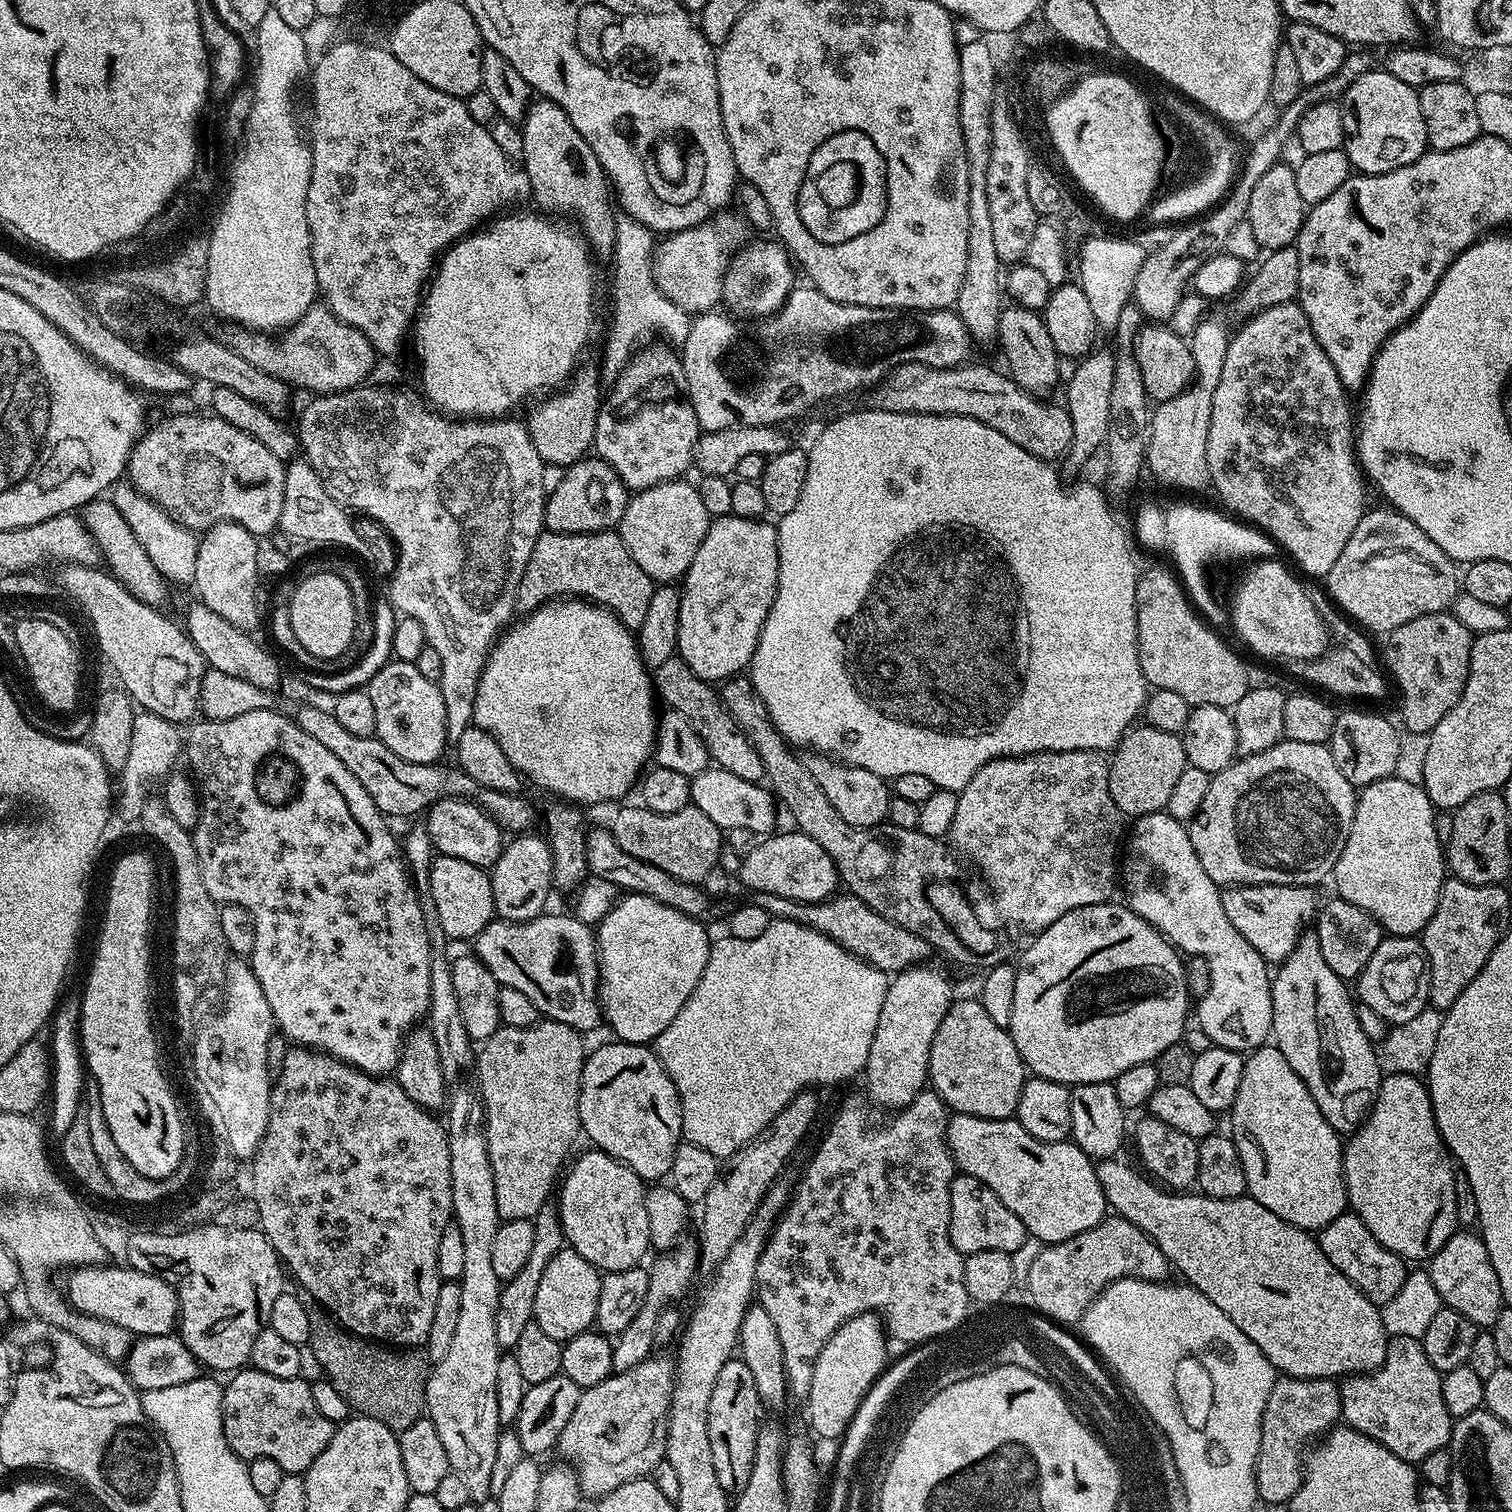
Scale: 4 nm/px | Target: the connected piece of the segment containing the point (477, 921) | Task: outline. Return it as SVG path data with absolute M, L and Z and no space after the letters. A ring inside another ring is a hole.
M437 855L430 866L430 903L436 911L436 920L439 931L444 932L449 941L468 940L475 941L476 935L489 924L496 916L494 906L494 890L492 889L492 877L487 871L470 862L462 862L462 858L450 858Z

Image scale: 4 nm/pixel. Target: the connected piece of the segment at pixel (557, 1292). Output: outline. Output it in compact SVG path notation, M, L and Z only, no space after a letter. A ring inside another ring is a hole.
M564 1247L561 1252L550 1258L550 1266L546 1266L542 1274L542 1282L538 1282L538 1298L534 1298L534 1322L550 1334L550 1338L566 1341L578 1334L589 1331L595 1325L596 1311L598 1310L598 1294L600 1293L601 1273L582 1254L572 1248Z

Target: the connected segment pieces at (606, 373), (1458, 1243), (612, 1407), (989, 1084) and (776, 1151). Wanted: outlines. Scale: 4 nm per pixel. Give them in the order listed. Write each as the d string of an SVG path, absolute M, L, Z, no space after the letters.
M617 215L614 249L616 270L612 274L612 326L608 330L608 341L604 344L604 361L598 364L600 379L605 385L610 386L618 379L632 359L634 349L652 338L647 336L657 332L660 335L657 337L663 338L669 345L683 346L686 334L690 334L692 320L689 313L674 306L674 302L670 302L670 298L666 298L654 282L652 257L657 247L657 237L649 228L642 226L642 222L632 216Z
M1457 1230L1446 1246L1442 1246L1442 1250L1438 1250L1438 1254L1427 1261L1426 1271L1430 1282L1434 1282L1434 1290L1438 1290L1443 1307L1458 1310L1458 1314L1466 1314L1466 1318L1470 1318L1477 1329L1491 1329L1505 1302L1483 1236L1472 1230Z
M652 1354L634 1366L634 1370L617 1372L598 1382L598 1386L581 1391L578 1406L574 1406L574 1414L570 1414L570 1422L566 1422L566 1430L562 1430L560 1435L558 1453L561 1461L575 1468L581 1493L585 1497L599 1498L610 1494L610 1490L618 1490L618 1486L626 1482L645 1479L654 1466L665 1459L668 1411L675 1381L675 1363L669 1357L667 1360L664 1354Z
M957 999L948 1007L946 1018L942 1018L942 1026L938 1026L938 1034L934 1034L934 1042L930 1046L928 1084L931 1091L937 1092L953 1113L991 1120L1013 1119L1025 1079L1024 1059L1018 1054L1018 1046L1014 1046L1011 1031L998 1026L998 1022L993 1022L979 999Z
M812 1090L799 1092L789 1104L742 1150L738 1150L732 1156L727 1157L721 1163L718 1178L714 1178L714 1186L710 1189L710 1194L702 1202L704 1213L700 1216L700 1242L698 1241L699 1263L706 1266L715 1266L730 1254L730 1248L742 1234L756 1211L760 1209L760 1204L764 1200L764 1195L777 1183L780 1171L788 1164L788 1159L796 1152L796 1147L808 1136L808 1131L812 1128L812 1122L820 1110L820 1100L817 1093Z

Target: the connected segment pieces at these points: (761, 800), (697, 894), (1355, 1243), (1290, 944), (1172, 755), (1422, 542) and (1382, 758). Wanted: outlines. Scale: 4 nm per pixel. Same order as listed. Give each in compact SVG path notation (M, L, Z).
M715 766L691 777L691 782L691 807L702 810L702 814L706 814L706 818L710 818L710 822L714 822L720 829L741 828L744 832L768 834L777 827L775 824L778 804L767 787L746 782L746 778L737 778L735 774L730 774L730 770Z
M607 827L596 828L587 833L586 842L586 862L588 871L598 878L606 878L606 882L614 882L617 890L623 890L631 894L637 892L643 896L654 898L654 902L662 902L662 906L670 906L687 916L697 918L703 917L703 912L707 910L710 897L700 884L687 884L670 874L666 870L658 870L658 866L650 866L622 850L618 842L612 837L611 831Z
M1355 1214L1334 1218L1334 1222L1319 1229L1318 1243L1322 1254L1326 1254L1326 1258L1330 1258L1330 1262L1334 1262L1334 1266L1338 1266L1338 1270L1346 1274L1348 1281L1372 1304L1383 1306L1394 1298L1394 1294L1398 1294L1398 1290L1402 1290L1402 1282L1406 1282L1410 1271L1409 1265L1404 1257L1382 1246L1382 1242L1370 1234L1370 1230Z
M1246 884L1225 887L1220 893L1220 901L1226 918L1230 918L1230 926L1258 950L1263 960L1276 966L1296 948L1300 933L1307 925L1304 923L1315 917L1318 911L1316 891L1312 886L1294 884Z
M1151 726L1140 727L1124 733L1108 760L1110 798L1114 798L1114 806L1118 806L1118 810L1128 818L1165 811L1182 770L1190 766L1183 739L1177 733Z
M1383 507L1365 511L1362 522L1350 534L1350 542L1346 542L1326 577L1329 594L1340 603L1339 611L1372 634L1387 634L1422 614L1449 611L1458 595L1458 568L1453 560L1410 518L1391 507Z
M1341 711L1334 722L1330 747L1343 776L1353 786L1363 786L1387 780L1395 773L1401 737L1401 733L1396 733L1395 726L1384 716L1375 716L1372 712Z

